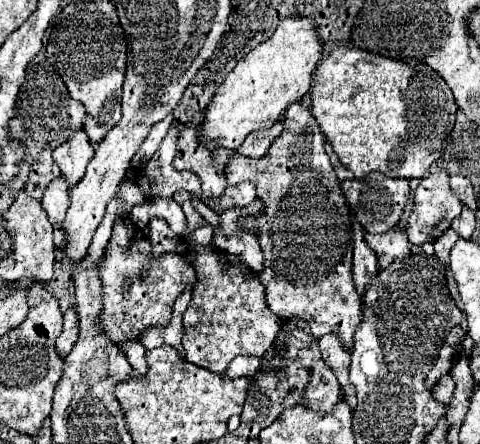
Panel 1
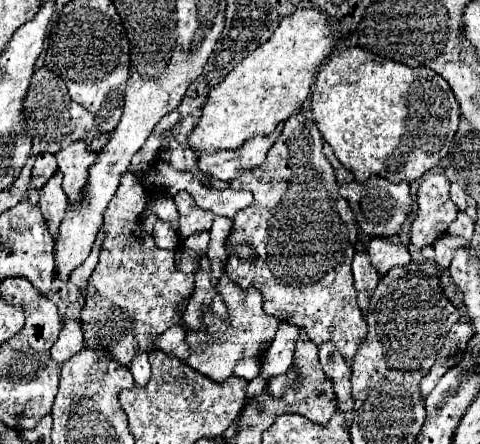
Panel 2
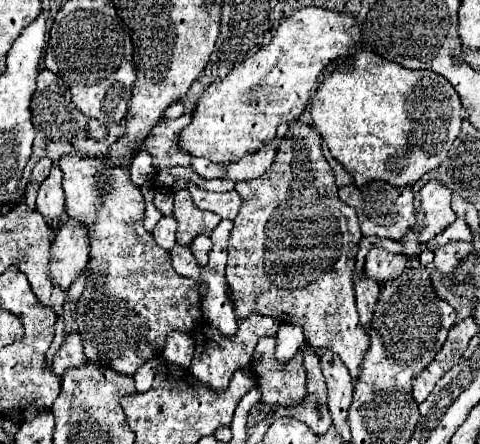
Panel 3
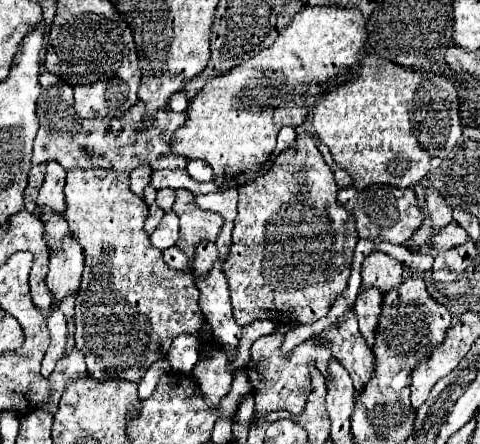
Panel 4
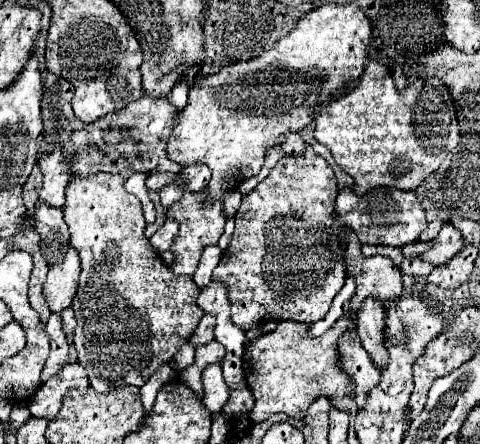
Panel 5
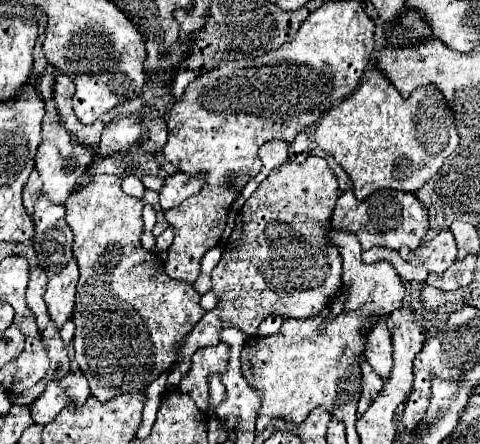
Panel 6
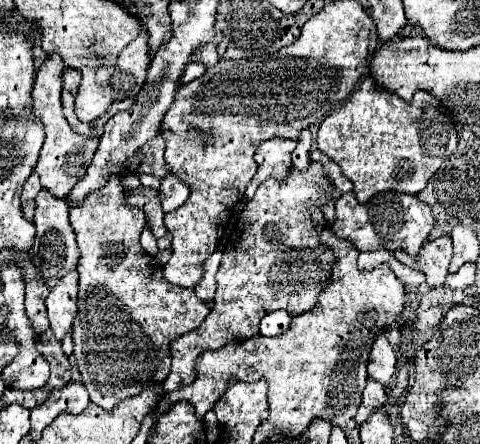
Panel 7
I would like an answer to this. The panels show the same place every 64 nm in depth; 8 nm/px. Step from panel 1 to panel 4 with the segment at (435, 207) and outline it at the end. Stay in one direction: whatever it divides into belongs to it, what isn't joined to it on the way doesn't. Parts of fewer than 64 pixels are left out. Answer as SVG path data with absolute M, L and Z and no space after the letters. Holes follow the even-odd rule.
M436 188L426 190L426 208L430 212L432 234L440 232L446 224L452 222L452 208L446 200L442 202L442 196L440 196L440 192L436 192Z

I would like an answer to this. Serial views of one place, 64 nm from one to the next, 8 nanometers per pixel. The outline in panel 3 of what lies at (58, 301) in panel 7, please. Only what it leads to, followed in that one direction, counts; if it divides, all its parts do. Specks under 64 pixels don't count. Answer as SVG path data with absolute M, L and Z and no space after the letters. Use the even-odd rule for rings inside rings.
M68 218L58 230L52 242L52 268L50 276L56 286L66 290L78 272L88 264L90 258L90 226L86 222Z

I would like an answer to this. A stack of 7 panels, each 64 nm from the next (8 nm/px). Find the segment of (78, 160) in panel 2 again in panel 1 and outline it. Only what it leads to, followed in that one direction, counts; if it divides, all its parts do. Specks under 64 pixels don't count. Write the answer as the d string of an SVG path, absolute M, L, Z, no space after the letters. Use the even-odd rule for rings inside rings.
M78 128L70 136L68 142L60 144L52 152L54 162L60 166L64 178L68 180L70 186L74 186L84 176L84 170L86 170L92 156L94 156L92 144L88 142L88 136L86 136L86 132L82 128Z

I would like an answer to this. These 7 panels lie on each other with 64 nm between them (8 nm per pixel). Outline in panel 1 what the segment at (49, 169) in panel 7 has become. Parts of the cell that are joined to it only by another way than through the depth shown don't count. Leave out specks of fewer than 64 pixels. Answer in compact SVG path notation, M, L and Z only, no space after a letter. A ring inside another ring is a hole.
M60 176L60 178L56 178L56 180L52 180L48 184L48 188L46 188L44 196L42 196L42 206L48 212L50 222L54 226L54 244L56 244L56 248L62 248L64 242L66 242L66 232L64 232L62 224L64 224L64 214L66 214L66 210L70 206L68 192L70 192L70 186Z

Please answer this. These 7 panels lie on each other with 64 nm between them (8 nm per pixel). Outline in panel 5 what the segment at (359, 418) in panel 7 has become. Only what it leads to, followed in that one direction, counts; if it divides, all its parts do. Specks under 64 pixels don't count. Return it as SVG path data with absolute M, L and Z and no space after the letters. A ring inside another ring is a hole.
M350 328L348 332L344 332L344 336L340 336L338 342L340 342L338 352L340 352L342 368L354 380L356 404L358 408L362 408L368 392L376 386L376 380L380 380L380 372L374 366L370 354L364 352L364 346L360 344L356 328Z

